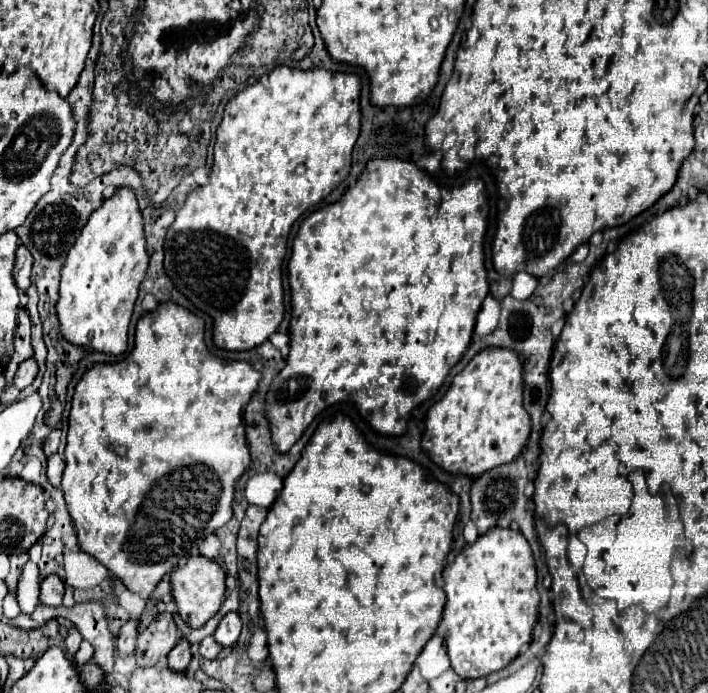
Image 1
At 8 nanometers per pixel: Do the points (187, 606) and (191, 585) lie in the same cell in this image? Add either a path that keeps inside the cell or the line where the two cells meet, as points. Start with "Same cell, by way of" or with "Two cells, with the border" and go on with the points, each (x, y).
Same cell, by way of (189, 596)

